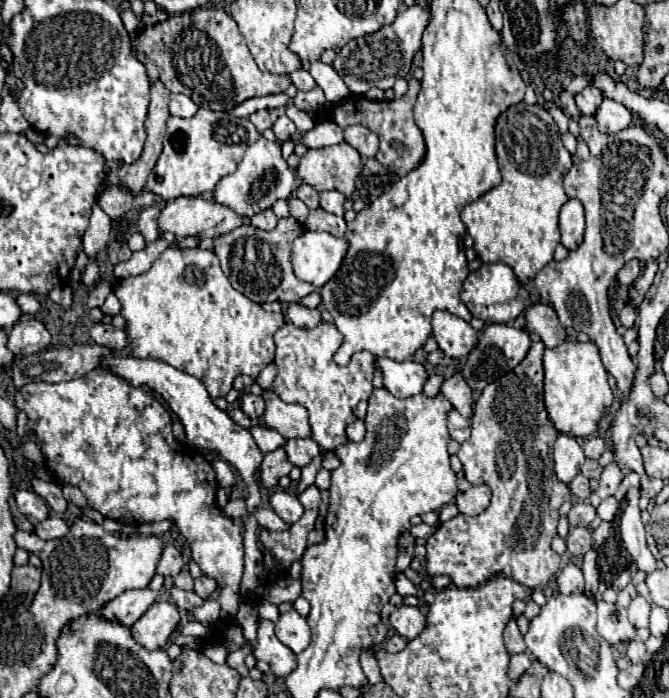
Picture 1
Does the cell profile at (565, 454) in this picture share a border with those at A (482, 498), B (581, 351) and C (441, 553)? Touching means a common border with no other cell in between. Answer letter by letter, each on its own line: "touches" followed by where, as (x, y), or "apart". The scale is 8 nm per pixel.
A: apart
B: touches (568, 435)
C: touches (553, 463)

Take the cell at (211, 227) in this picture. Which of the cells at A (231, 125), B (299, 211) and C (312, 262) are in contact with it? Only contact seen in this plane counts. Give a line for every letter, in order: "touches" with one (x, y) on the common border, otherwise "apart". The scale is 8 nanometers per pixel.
A: touches (181, 196)
B: apart
C: apart

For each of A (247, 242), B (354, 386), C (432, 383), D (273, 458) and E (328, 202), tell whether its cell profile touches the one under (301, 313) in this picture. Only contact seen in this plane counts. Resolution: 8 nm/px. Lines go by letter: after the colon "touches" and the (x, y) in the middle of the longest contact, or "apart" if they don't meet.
A: touches (292, 303)
B: touches (301, 326)
C: apart
D: apart
E: apart

